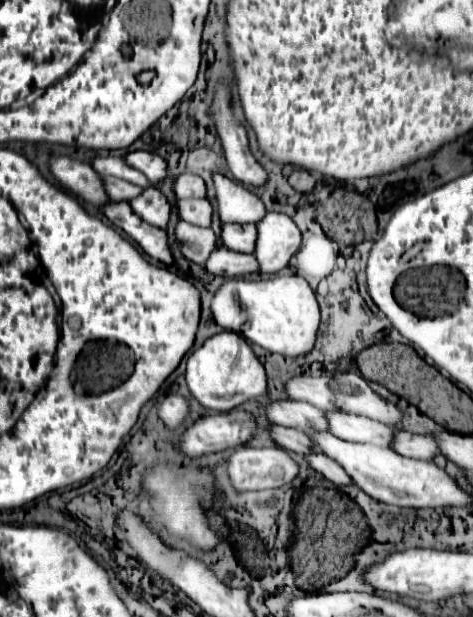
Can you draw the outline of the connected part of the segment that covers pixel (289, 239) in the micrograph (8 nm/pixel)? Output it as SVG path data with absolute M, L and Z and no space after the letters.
M267 212L267 216L257 224L259 238L255 256L259 260L261 272L275 274L283 270L291 256L301 246L301 232L287 214Z

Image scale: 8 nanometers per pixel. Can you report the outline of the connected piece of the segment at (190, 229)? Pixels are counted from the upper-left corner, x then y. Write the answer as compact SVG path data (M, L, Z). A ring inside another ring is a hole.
M183 220L177 224L177 242L183 256L201 266L207 262L207 256L217 248L217 236L211 228L199 228Z

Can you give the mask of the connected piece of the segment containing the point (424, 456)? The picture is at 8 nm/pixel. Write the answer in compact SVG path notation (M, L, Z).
M395 432L395 444L393 450L409 456L409 458L417 458L417 460L433 460L439 454L439 446L435 444L435 436L433 434L413 434L413 432Z

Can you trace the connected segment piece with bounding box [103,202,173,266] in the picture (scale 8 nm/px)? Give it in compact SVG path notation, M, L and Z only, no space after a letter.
M111 202L103 208L103 214L107 216L107 220L121 228L131 240L135 240L143 252L163 264L173 264L173 254L169 250L167 244L167 232L159 230L147 222L143 222L127 202Z

